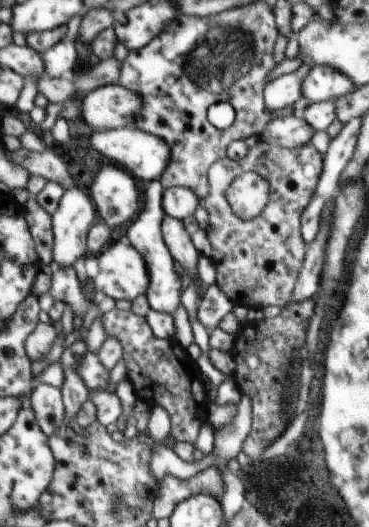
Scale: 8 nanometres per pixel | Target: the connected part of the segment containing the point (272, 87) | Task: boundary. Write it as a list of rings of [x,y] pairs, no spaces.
[[[304,63],[296,72],[282,75],[268,82],[264,89],[264,100],[268,110],[277,112],[277,110],[294,106],[303,96],[301,84],[311,68],[309,64]]]

